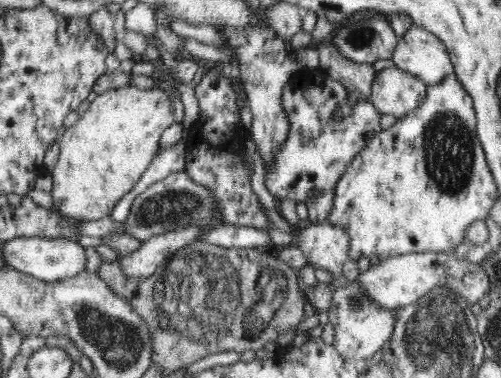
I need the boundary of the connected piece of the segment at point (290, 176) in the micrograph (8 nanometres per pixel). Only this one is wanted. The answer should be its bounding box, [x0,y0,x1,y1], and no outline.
[266,66,382,223]

